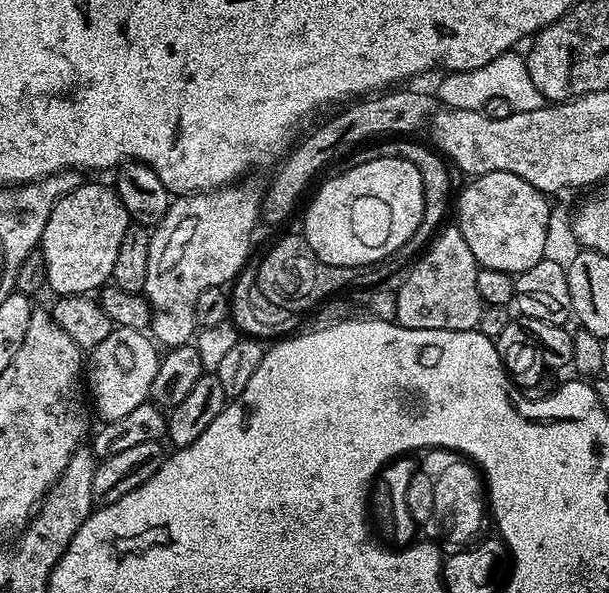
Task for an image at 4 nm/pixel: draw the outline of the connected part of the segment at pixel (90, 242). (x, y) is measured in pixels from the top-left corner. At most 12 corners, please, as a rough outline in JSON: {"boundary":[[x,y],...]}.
{"boundary":[[113,186],[59,199],[39,249],[57,296],[113,276],[131,225]]}

